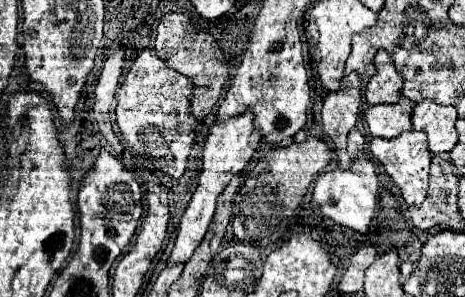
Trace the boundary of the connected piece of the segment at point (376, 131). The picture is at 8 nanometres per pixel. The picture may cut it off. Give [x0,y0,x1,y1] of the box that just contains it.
[366,95,414,137]

